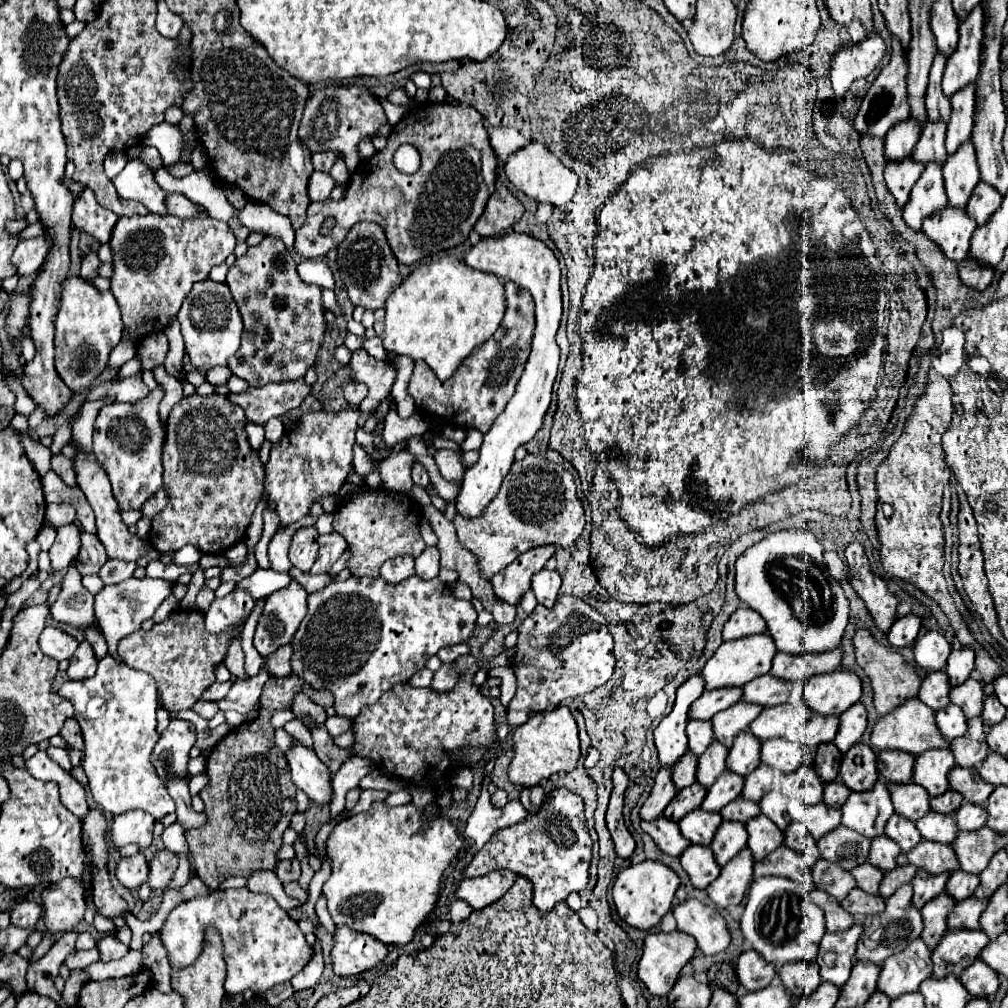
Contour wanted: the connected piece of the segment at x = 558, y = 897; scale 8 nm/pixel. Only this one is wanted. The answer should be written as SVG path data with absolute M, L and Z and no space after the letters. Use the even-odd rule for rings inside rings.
M553 789L551 793L545 795L541 807L535 813L529 813L523 821L501 829L481 851L477 851L471 859L471 863L465 865L463 869L463 877L471 879L471 877L479 877L485 875L489 871L495 869L509 869L517 875L527 877L533 883L535 895L533 895L533 903L537 909L541 911L551 911L557 903L565 901L569 893L573 891L583 891L589 883L589 865L591 865L591 857L593 857L593 839L589 835L587 823L585 823L585 803L581 797L577 797L575 793L569 793L569 789ZM553 797L557 797L557 809L551 805Z

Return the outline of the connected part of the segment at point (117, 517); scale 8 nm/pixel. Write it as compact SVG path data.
M77 451L77 455L75 455L75 471L77 471L77 485L81 487L81 491L85 493L85 497L89 499L89 503L91 503L91 507L95 511L97 537L107 549L107 557L109 559L123 559L123 561L139 561L141 557L147 557L153 551L151 543L143 541L137 535L131 535L127 525L121 521L121 513L119 513L117 501L115 501L115 497L111 493L109 479L107 479L105 471L97 465L97 459L93 455L83 455L83 453Z

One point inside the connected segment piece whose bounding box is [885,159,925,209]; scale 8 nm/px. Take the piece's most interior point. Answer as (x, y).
(900, 178)

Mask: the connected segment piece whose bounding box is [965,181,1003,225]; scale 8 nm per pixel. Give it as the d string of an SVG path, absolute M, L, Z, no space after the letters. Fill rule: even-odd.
M979 181L965 207L965 213L971 219L975 219L977 225L985 225L987 219L1001 207L1001 201L1003 201L1003 197L993 187Z

